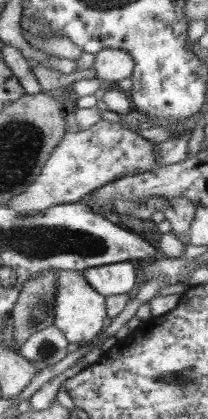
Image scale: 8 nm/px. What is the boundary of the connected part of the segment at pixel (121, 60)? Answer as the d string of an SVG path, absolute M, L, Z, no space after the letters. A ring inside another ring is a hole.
M106 48L95 54L91 67L98 79L120 81L131 76L133 59L125 51Z

